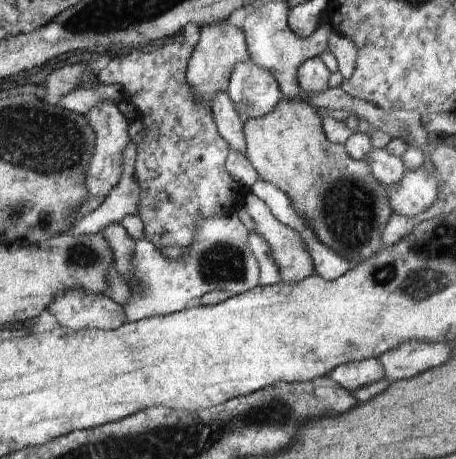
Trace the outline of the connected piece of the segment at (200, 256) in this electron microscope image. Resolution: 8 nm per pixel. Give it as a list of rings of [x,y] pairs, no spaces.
[[[240,214],[225,215],[225,217],[205,217],[197,223],[193,243],[187,245],[187,253],[183,259],[171,261],[167,259],[150,241],[141,239],[134,241],[133,261],[131,261],[131,275],[137,287],[128,287],[131,291],[129,301],[125,303],[126,321],[135,322],[153,316],[170,314],[181,311],[187,307],[187,302],[197,297],[202,297],[212,291],[227,291],[232,296],[253,289],[259,283],[260,267],[253,251],[247,245],[249,227],[241,219]]]

